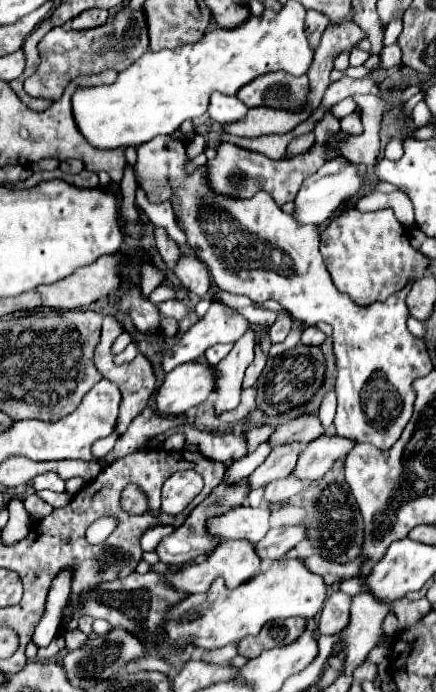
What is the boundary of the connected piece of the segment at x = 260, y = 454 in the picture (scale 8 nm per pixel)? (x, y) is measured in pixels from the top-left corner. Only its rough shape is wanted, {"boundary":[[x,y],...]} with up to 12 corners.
{"boundary":[[270,441],[226,469],[228,485],[240,481],[264,463],[272,451]]}

